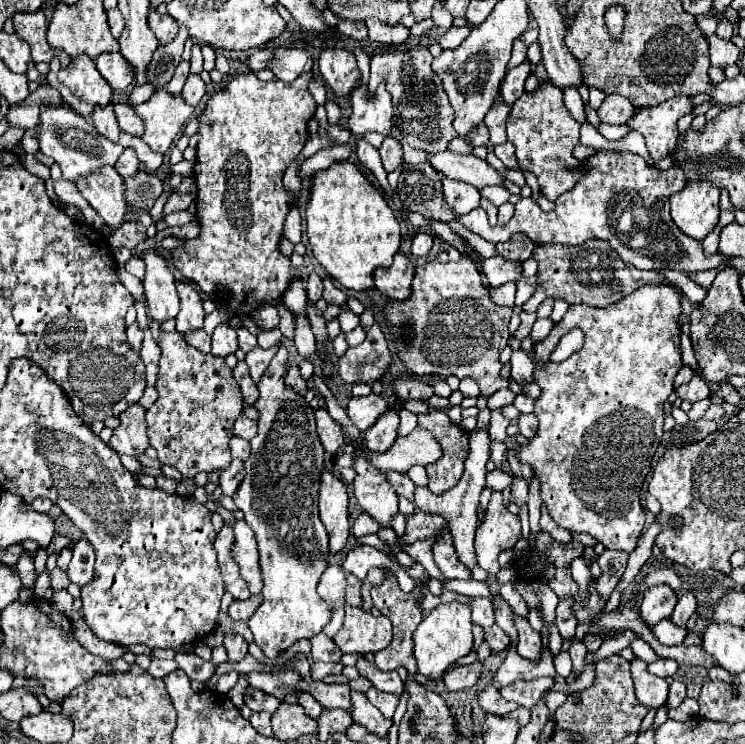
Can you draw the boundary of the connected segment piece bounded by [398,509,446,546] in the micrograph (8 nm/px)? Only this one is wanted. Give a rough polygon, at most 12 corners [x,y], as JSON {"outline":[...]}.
{"outline":[[415,509],[406,516],[398,546],[436,536],[446,524],[442,516]]}

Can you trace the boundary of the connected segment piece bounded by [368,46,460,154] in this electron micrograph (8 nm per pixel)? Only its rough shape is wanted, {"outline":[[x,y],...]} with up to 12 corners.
{"outline":[[426,48],[374,54],[368,88],[396,100],[408,146],[444,152],[460,138]]}

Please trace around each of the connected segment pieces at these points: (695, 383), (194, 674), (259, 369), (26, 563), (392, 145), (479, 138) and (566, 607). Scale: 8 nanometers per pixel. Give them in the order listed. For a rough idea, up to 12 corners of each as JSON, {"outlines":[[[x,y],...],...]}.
{"outlines":[[[696,374],[678,386],[678,398],[694,404],[710,396],[706,380]],[[196,654],[176,656],[190,680],[206,682],[216,672],[212,662]],[[276,346],[254,348],[245,355],[252,380],[258,384]],[[24,550],[14,570],[22,588],[32,590],[36,582],[34,558]],[[384,138],[380,150],[384,170],[396,170],[402,146],[396,138]],[[480,126],[472,138],[464,138],[472,148],[488,144],[488,128]],[[560,600],[556,608],[556,626],[564,640],[572,640],[576,618],[572,600]]]}

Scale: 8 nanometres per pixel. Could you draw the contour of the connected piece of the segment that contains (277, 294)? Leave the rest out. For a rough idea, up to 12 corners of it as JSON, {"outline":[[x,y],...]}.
{"outline":[[314,71],[236,76],[200,120],[188,282],[234,314],[302,278],[280,252]]}

